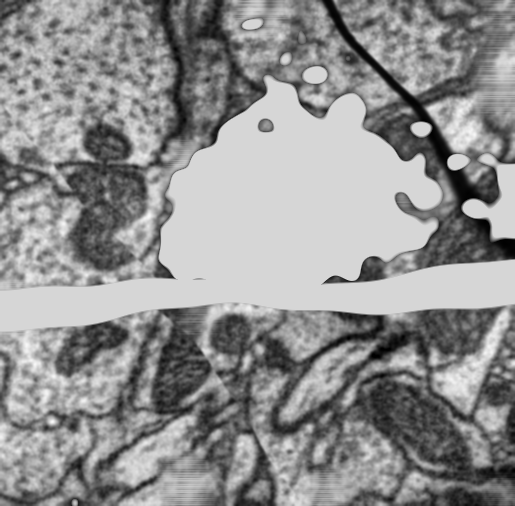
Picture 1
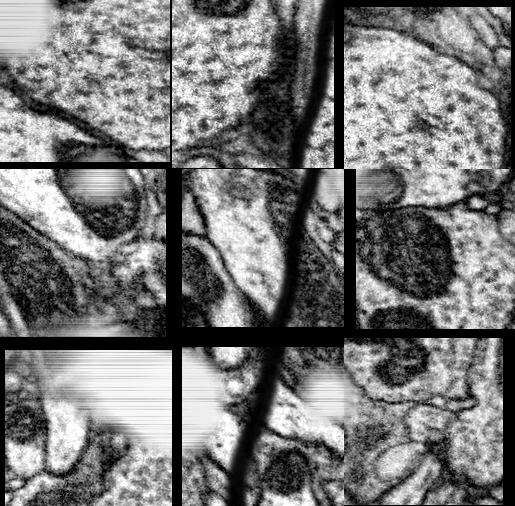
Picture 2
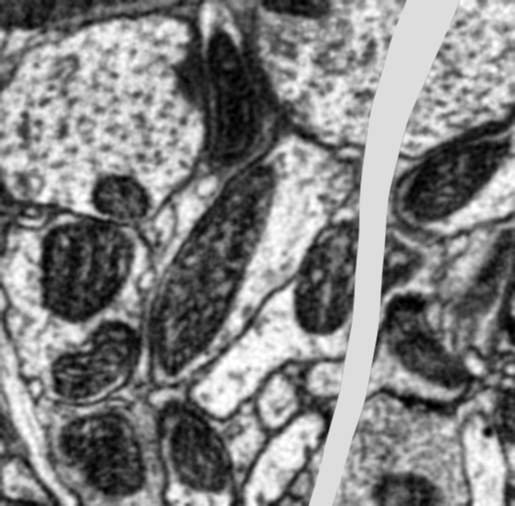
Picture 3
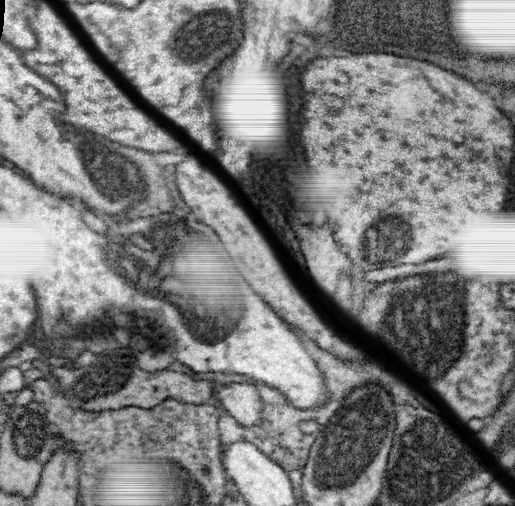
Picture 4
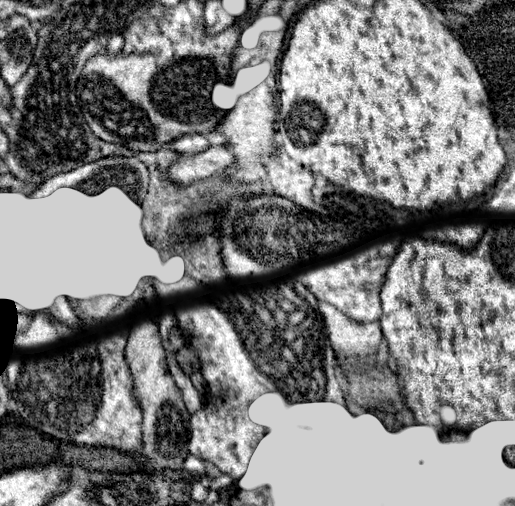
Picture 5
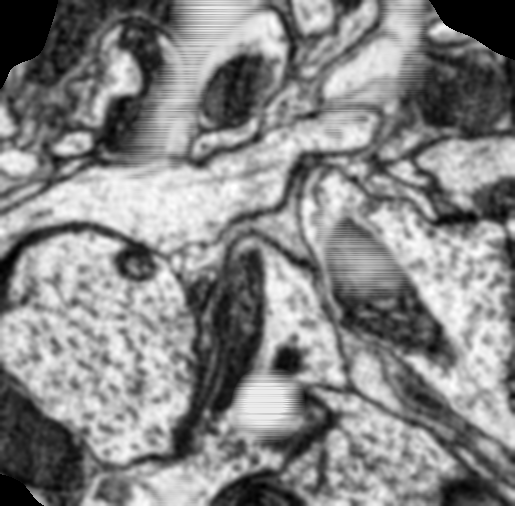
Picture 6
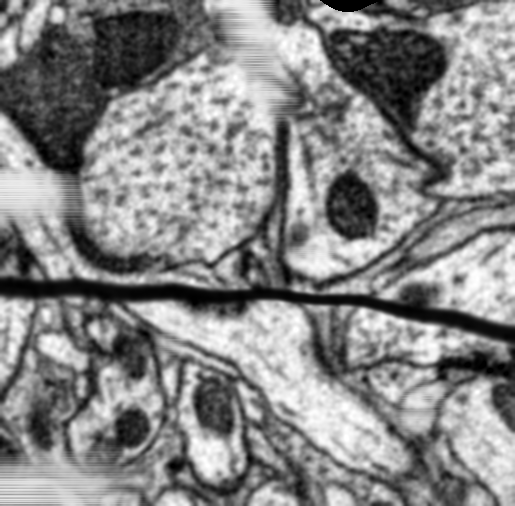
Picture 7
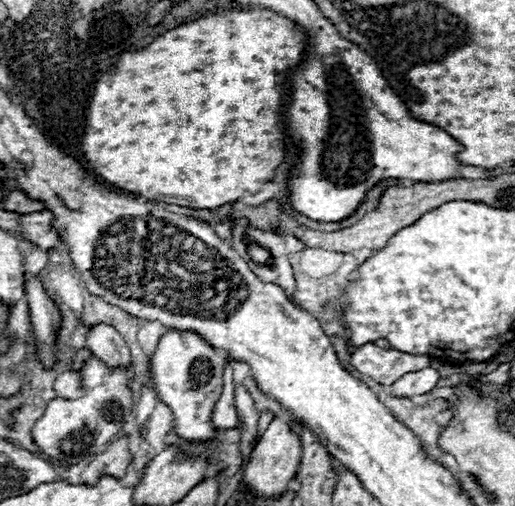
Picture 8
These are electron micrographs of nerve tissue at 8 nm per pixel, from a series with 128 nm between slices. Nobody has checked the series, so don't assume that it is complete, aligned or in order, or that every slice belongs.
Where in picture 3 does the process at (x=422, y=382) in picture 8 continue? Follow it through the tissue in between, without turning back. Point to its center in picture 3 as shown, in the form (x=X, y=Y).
(x=280, y=401)

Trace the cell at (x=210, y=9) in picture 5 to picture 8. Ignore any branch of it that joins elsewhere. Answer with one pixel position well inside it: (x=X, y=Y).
(x=105, y=342)

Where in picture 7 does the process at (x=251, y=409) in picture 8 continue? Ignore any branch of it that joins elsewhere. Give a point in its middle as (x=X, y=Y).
(x=253, y=405)

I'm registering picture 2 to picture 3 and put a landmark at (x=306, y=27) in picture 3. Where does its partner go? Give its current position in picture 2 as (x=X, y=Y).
(x=192, y=33)

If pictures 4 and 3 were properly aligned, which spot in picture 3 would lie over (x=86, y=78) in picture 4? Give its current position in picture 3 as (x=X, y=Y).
(x=493, y=87)

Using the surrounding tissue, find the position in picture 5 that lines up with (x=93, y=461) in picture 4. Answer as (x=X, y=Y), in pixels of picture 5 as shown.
(x=98, y=429)

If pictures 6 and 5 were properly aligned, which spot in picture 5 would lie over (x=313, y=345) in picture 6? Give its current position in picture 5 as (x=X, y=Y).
(x=342, y=281)

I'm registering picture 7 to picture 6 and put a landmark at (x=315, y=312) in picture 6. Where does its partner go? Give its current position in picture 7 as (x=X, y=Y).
(x=363, y=268)

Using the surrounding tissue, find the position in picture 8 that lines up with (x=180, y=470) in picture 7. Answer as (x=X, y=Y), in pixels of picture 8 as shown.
(x=162, y=453)

